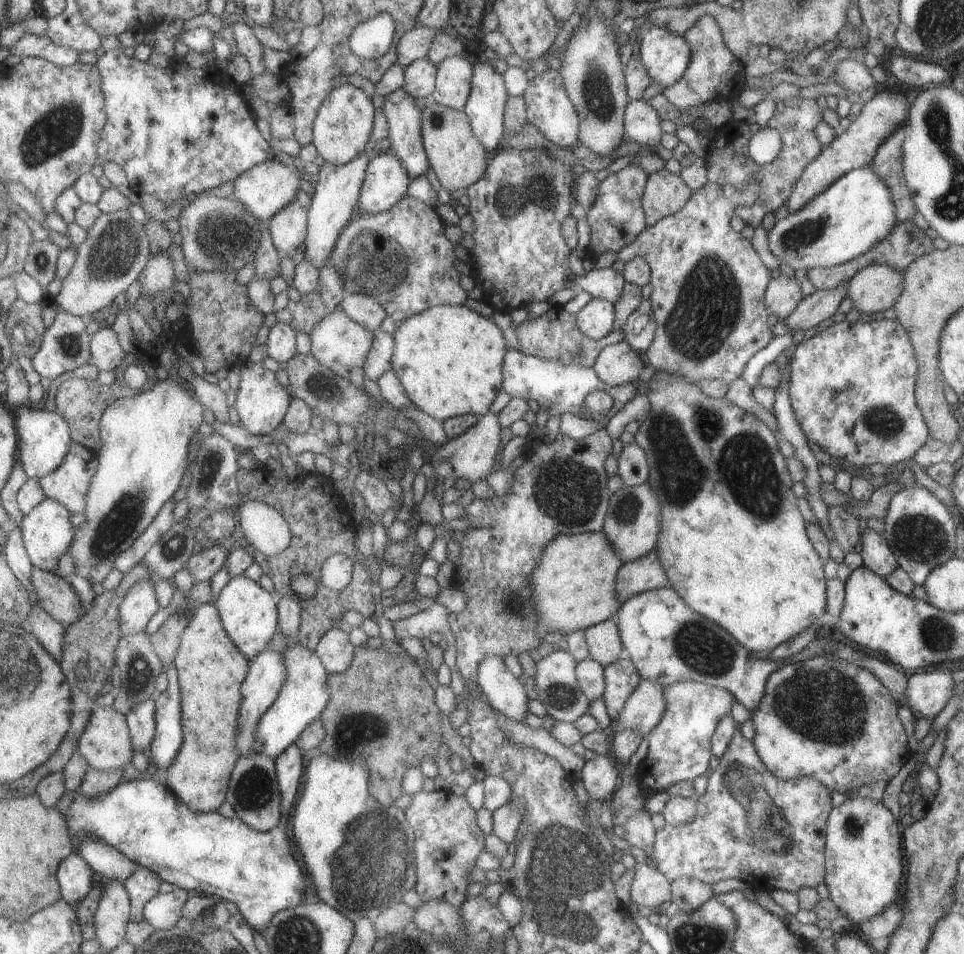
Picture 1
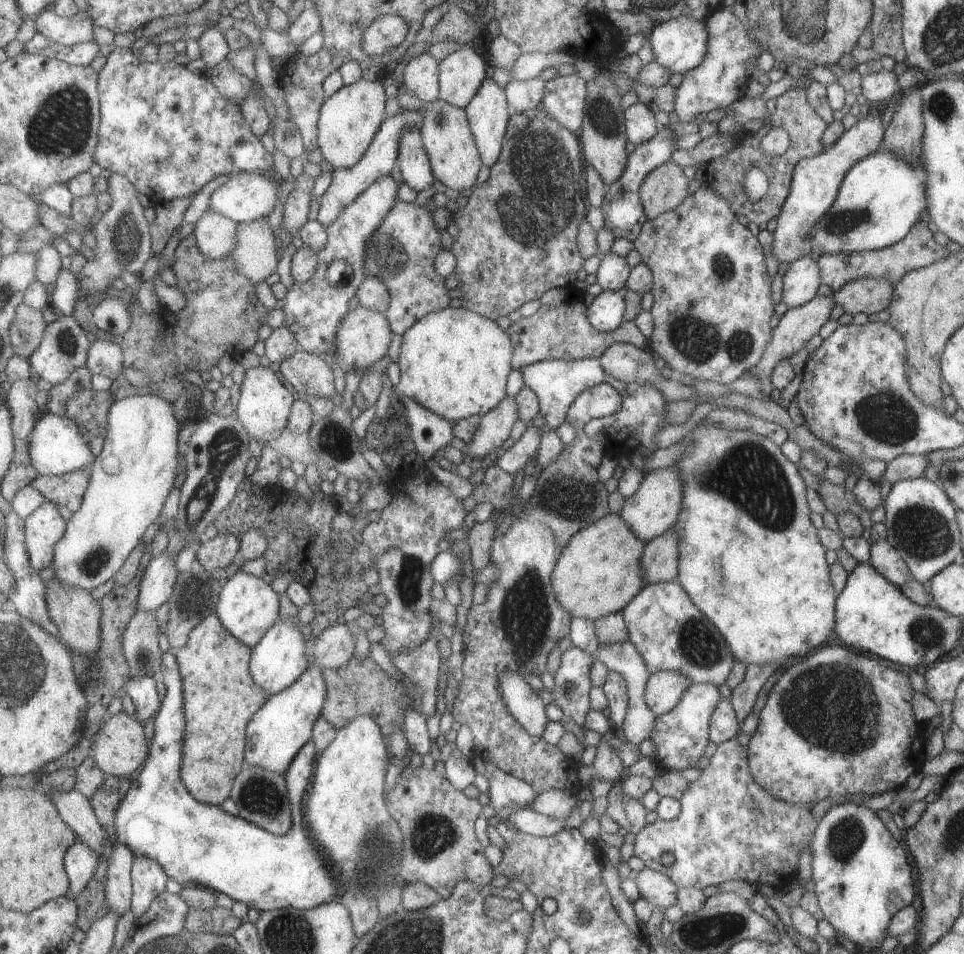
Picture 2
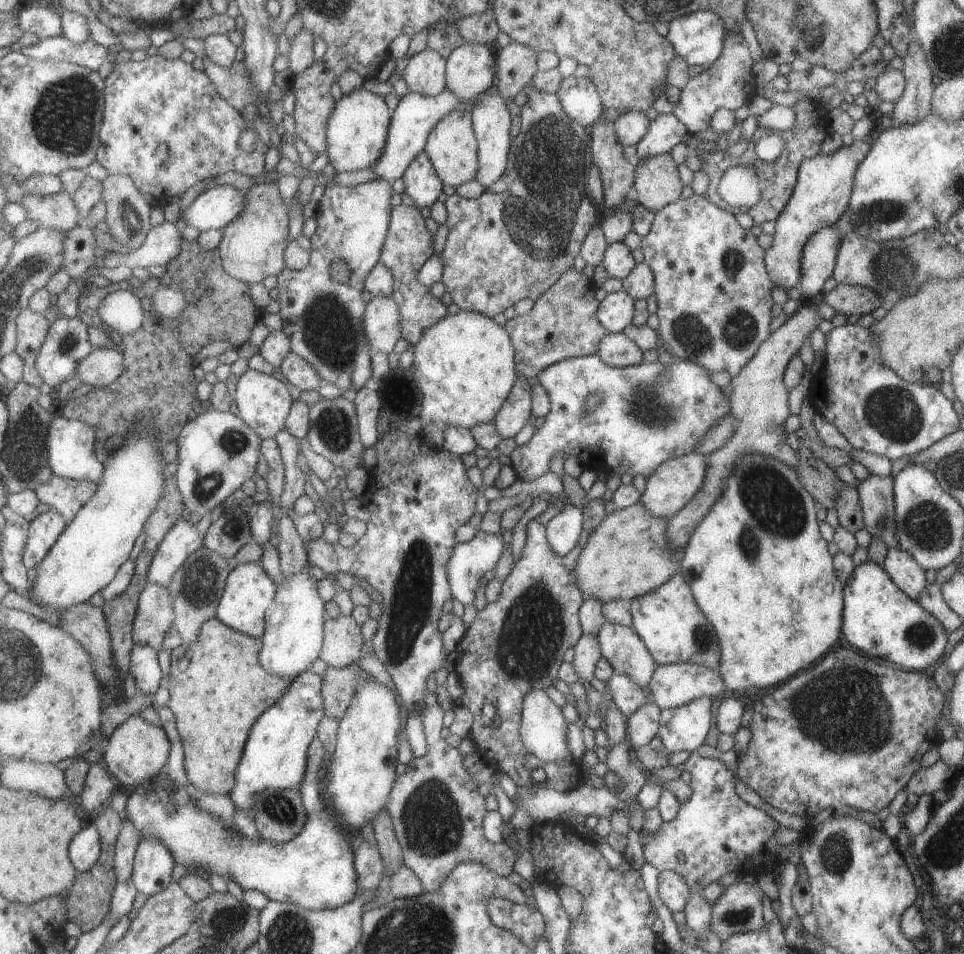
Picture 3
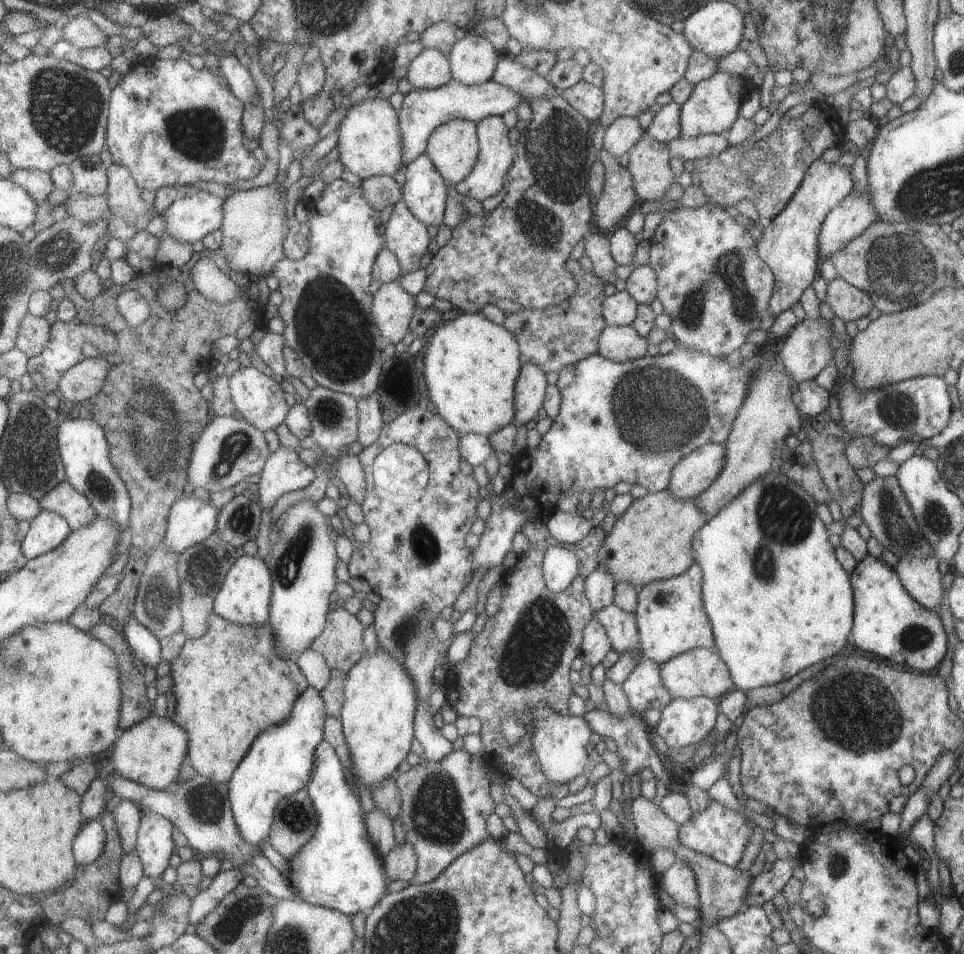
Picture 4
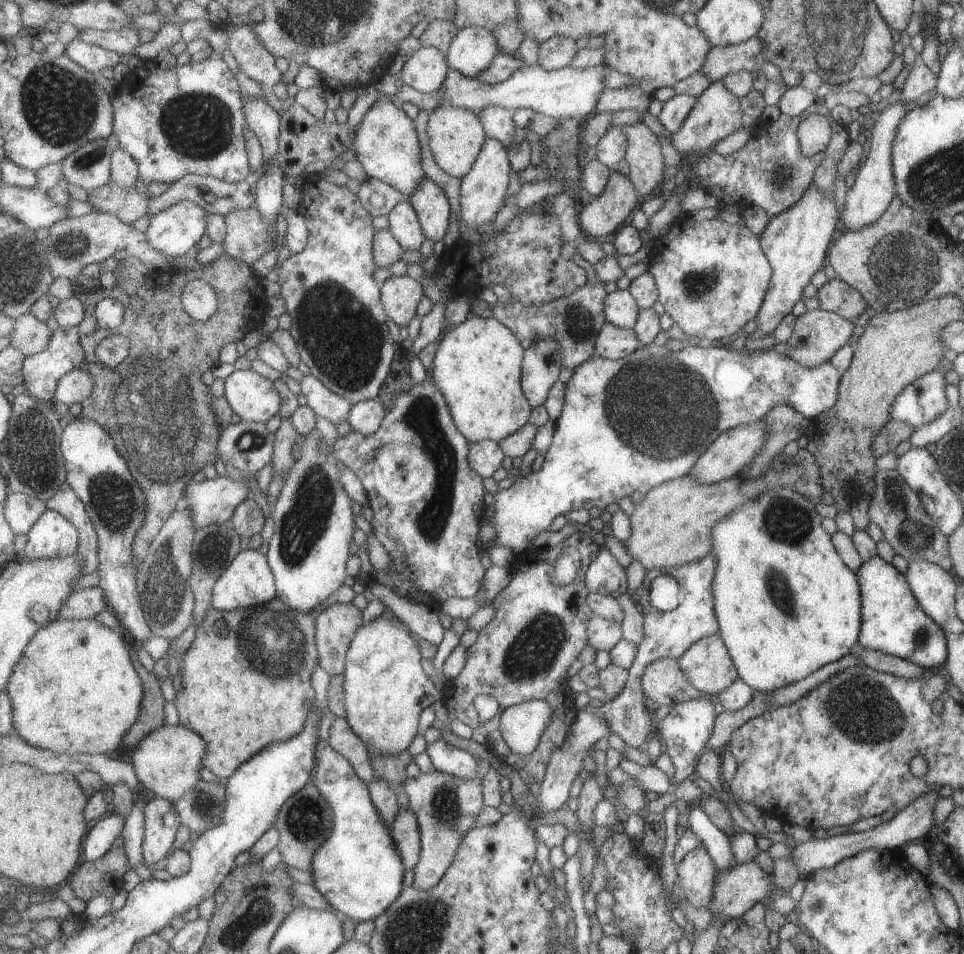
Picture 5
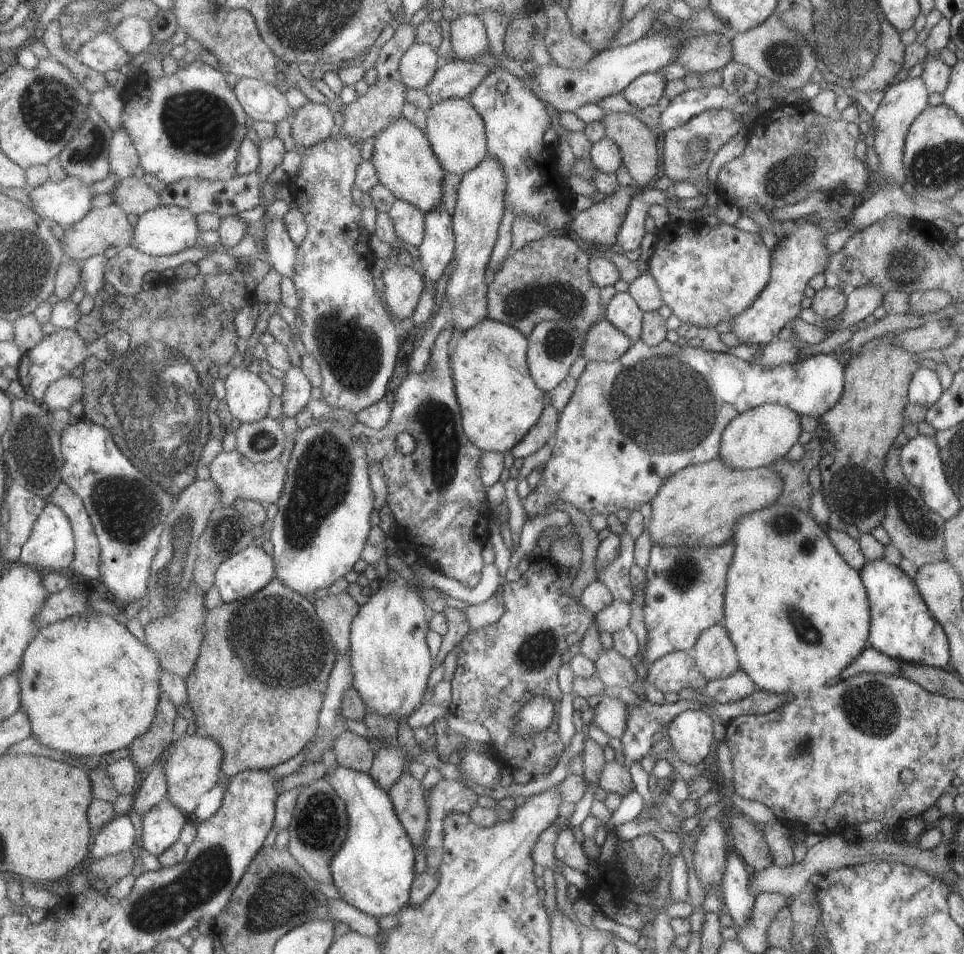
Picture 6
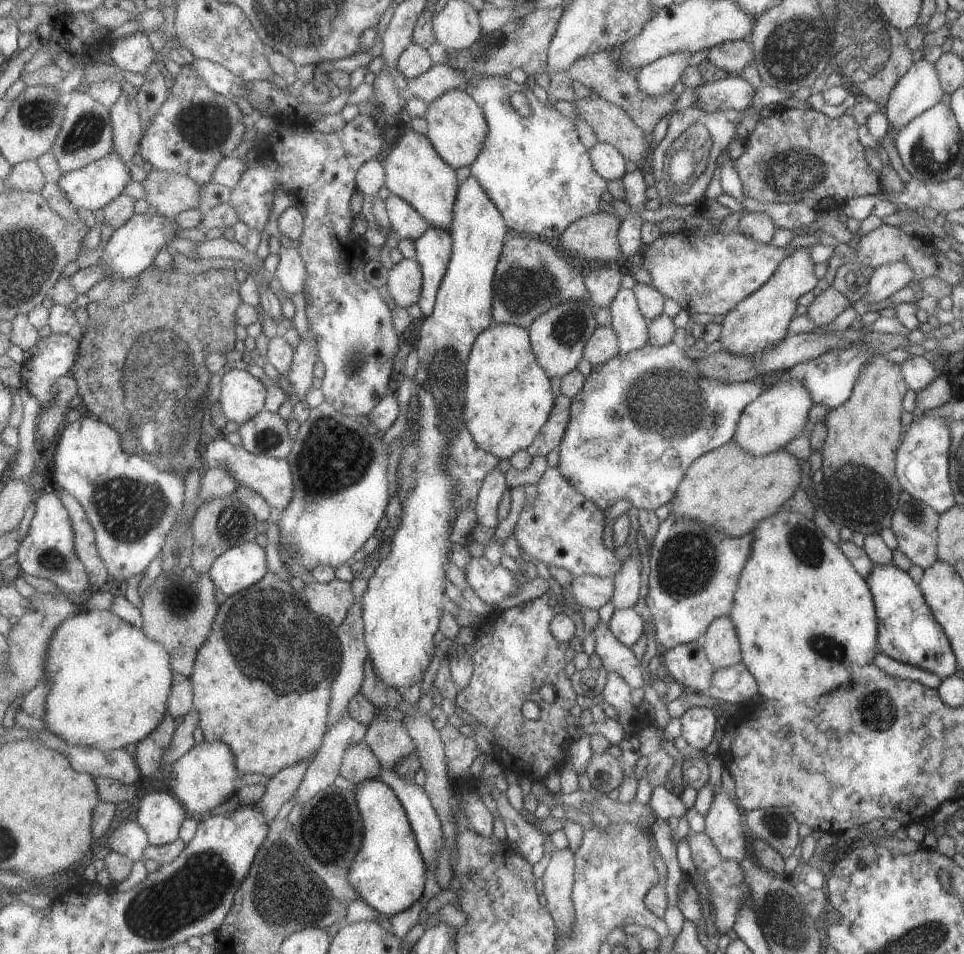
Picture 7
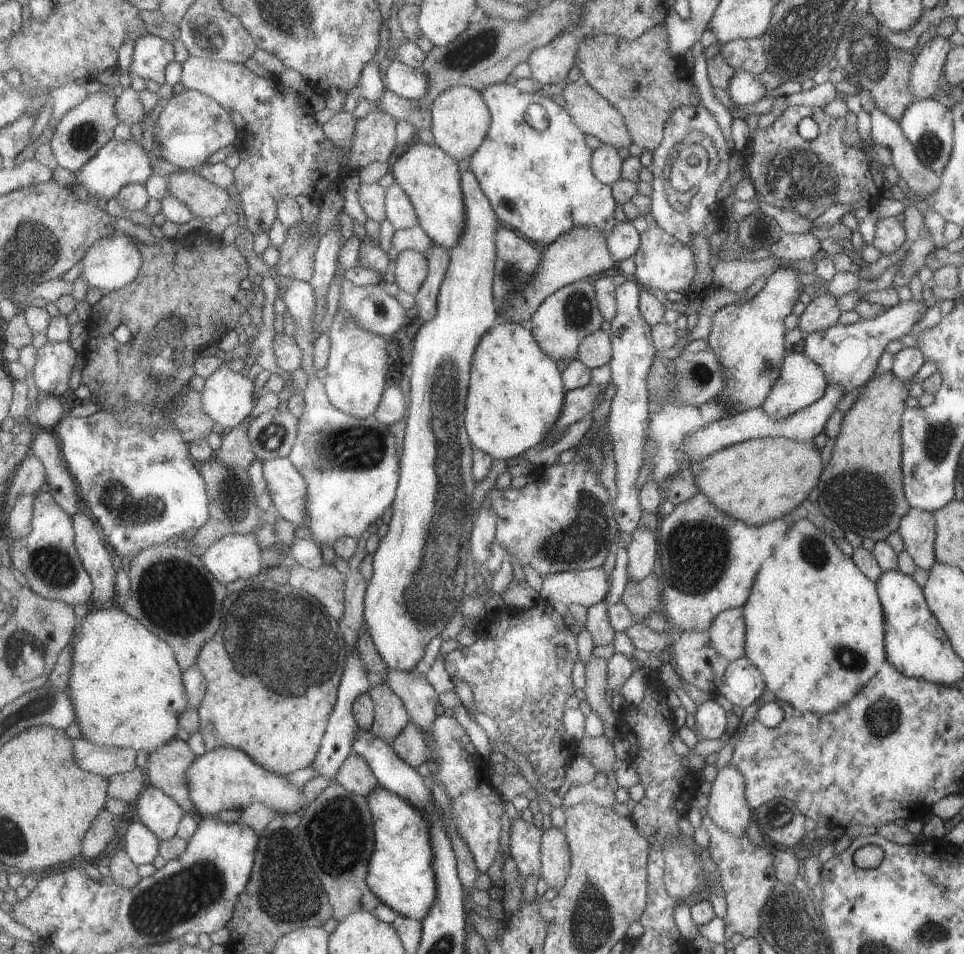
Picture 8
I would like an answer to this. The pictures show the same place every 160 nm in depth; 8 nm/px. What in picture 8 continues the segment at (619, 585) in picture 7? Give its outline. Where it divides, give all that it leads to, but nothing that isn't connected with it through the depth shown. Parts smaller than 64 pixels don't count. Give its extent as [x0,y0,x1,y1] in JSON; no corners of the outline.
[626,526,657,583]

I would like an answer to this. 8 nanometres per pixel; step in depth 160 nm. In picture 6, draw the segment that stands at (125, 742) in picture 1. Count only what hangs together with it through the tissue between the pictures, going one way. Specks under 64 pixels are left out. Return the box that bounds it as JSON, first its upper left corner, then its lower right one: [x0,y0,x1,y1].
[159,733,225,816]

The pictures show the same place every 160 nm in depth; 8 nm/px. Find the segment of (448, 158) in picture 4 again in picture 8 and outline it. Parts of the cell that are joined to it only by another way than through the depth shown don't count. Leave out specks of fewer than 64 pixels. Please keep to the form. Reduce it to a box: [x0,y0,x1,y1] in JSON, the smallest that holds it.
[431,84,492,160]

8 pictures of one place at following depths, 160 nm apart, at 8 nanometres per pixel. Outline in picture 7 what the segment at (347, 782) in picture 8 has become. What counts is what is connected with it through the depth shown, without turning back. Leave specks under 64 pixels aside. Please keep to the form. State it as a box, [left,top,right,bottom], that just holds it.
[341,741,381,786]

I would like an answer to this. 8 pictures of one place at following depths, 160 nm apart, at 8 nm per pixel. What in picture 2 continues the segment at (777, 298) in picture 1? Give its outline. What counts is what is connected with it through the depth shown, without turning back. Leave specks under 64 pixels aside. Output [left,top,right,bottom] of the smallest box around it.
[780,257,821,308]

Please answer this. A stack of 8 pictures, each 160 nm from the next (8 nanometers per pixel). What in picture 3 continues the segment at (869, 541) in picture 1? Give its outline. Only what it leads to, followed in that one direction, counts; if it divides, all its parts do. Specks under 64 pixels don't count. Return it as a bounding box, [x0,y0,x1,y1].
[883,546,927,601]

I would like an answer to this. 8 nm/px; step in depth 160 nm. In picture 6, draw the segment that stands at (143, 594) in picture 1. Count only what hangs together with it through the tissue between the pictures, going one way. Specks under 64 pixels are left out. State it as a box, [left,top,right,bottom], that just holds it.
[209,450,288,507]

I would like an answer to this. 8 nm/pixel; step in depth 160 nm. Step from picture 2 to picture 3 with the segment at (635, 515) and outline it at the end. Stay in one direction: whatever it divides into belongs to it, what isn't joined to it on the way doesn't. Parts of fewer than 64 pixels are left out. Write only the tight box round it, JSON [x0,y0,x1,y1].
[639,452,708,518]

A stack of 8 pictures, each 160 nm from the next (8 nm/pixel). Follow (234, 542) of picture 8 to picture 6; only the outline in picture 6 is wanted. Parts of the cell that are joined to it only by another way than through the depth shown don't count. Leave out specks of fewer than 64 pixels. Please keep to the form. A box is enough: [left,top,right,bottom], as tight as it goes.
[216,546,275,603]

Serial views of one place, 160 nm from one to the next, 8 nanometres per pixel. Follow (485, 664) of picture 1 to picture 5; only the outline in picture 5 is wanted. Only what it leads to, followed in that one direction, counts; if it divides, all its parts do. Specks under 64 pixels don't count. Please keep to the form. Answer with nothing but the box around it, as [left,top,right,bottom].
[535,710,611,816]

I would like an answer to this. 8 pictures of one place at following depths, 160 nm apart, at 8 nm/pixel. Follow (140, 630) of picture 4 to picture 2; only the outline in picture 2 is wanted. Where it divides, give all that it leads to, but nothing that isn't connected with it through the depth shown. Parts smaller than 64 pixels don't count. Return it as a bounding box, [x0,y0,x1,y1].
[125,675,162,723]

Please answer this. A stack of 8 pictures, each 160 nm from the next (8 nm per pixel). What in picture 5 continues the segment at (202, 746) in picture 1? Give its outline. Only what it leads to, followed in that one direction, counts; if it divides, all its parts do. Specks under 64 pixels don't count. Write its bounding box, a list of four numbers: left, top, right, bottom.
[174,598,321,779]

